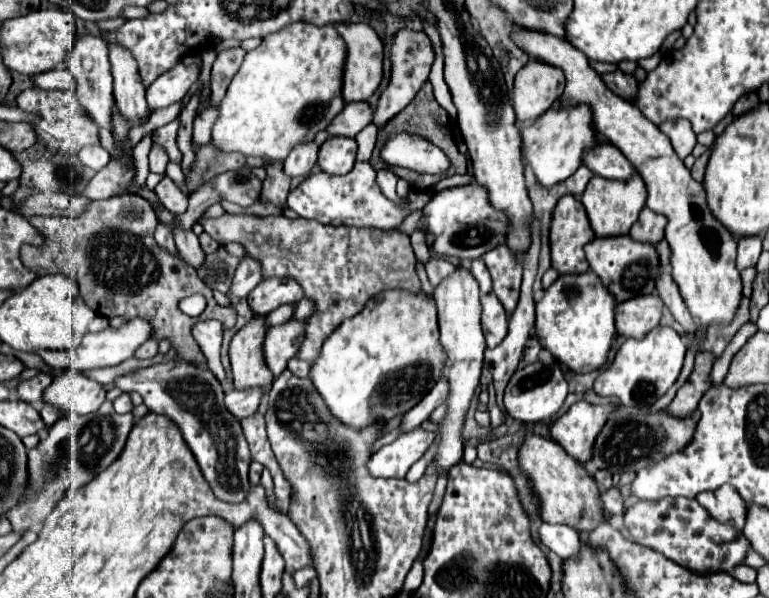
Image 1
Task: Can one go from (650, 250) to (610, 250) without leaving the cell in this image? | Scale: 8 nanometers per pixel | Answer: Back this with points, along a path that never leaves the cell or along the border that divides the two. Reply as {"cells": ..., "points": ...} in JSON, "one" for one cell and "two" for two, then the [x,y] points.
{"cells":"one","points":[[623,258]]}

